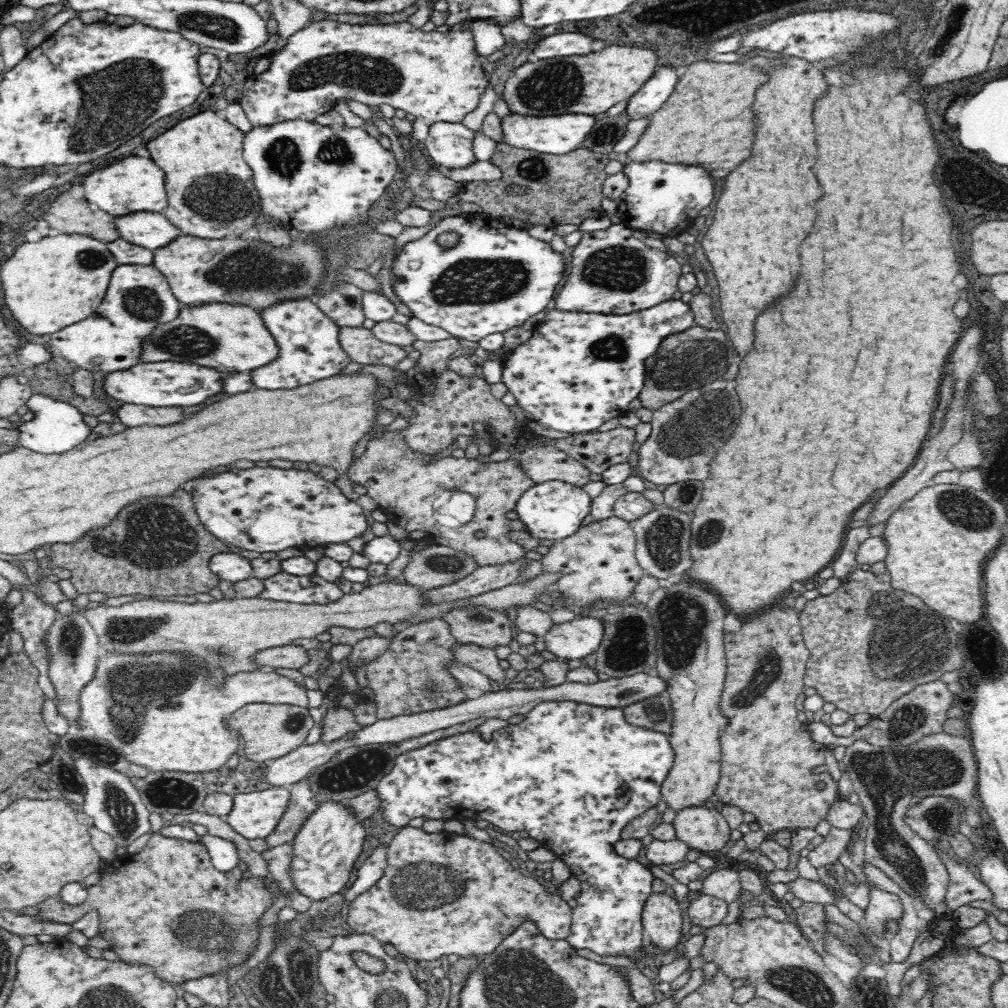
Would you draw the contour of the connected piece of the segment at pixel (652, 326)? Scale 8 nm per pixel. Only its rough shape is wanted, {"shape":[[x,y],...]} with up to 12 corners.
{"shape":[[670,299],[630,314],[552,310],[505,354],[533,420],[596,432],[645,360],[695,325]]}

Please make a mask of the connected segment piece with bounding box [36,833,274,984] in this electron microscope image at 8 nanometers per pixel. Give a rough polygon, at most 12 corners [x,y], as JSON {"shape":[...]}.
{"shape":[[153,834],[82,904],[120,960],[178,984],[245,961],[274,893]]}

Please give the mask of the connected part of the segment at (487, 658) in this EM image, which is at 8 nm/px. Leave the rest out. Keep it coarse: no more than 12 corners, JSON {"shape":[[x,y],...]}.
{"shape":[[476,644],[456,646],[454,659],[505,684],[495,650]]}

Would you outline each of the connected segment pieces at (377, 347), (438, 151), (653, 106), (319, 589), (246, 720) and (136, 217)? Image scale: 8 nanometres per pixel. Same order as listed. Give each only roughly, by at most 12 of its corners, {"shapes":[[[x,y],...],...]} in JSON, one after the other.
{"shapes":[[[340,327],[339,343],[358,364],[396,368],[412,357],[364,327]],[[433,122],[424,148],[434,166],[465,168],[474,157],[474,130]],[[662,65],[627,100],[629,120],[660,110],[679,76]],[[315,572],[261,581],[264,600],[324,605],[344,596]],[[252,703],[227,717],[250,761],[305,744],[309,708]],[[161,212],[114,217],[124,240],[153,251],[182,235]]]}

